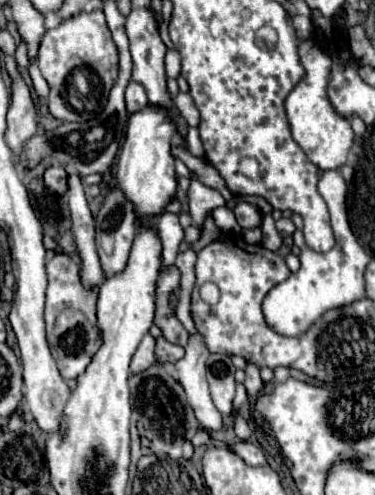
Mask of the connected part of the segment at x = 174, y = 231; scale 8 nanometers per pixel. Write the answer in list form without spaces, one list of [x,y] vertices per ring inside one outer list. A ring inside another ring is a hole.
[[[164,212],[158,218],[156,228],[160,232],[162,248],[164,248],[164,252],[162,252],[162,270],[168,270],[170,266],[174,266],[174,260],[178,256],[178,244],[184,238],[184,230],[178,222],[178,214],[170,214],[170,212]]]

